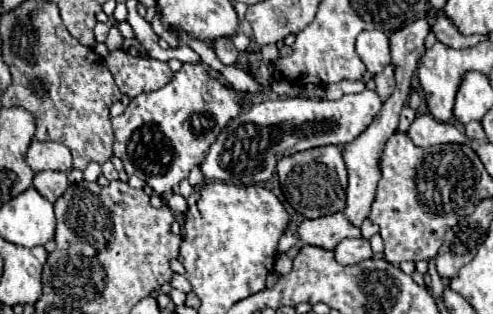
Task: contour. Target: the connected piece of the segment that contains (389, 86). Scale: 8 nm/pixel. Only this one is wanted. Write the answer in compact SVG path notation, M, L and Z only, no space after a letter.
M393 64L385 66L385 70L375 76L375 82L377 82L377 94L381 96L381 100L387 100L395 90L395 66Z

